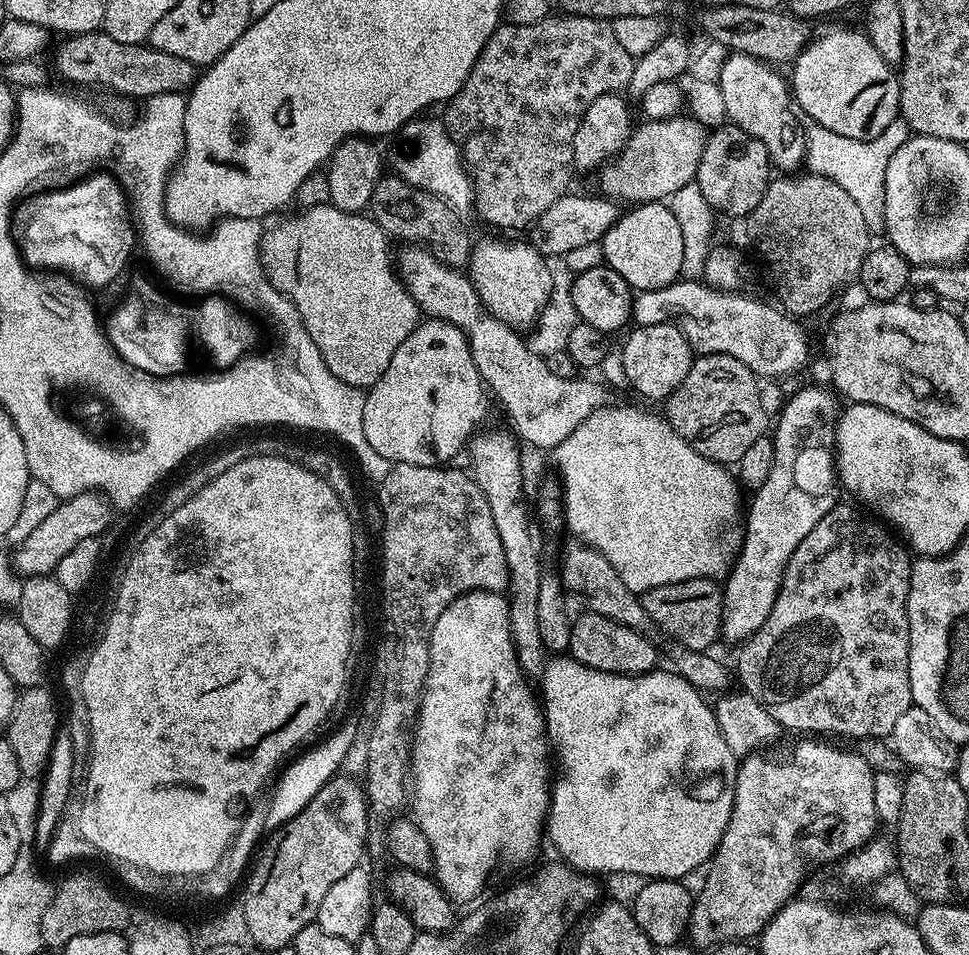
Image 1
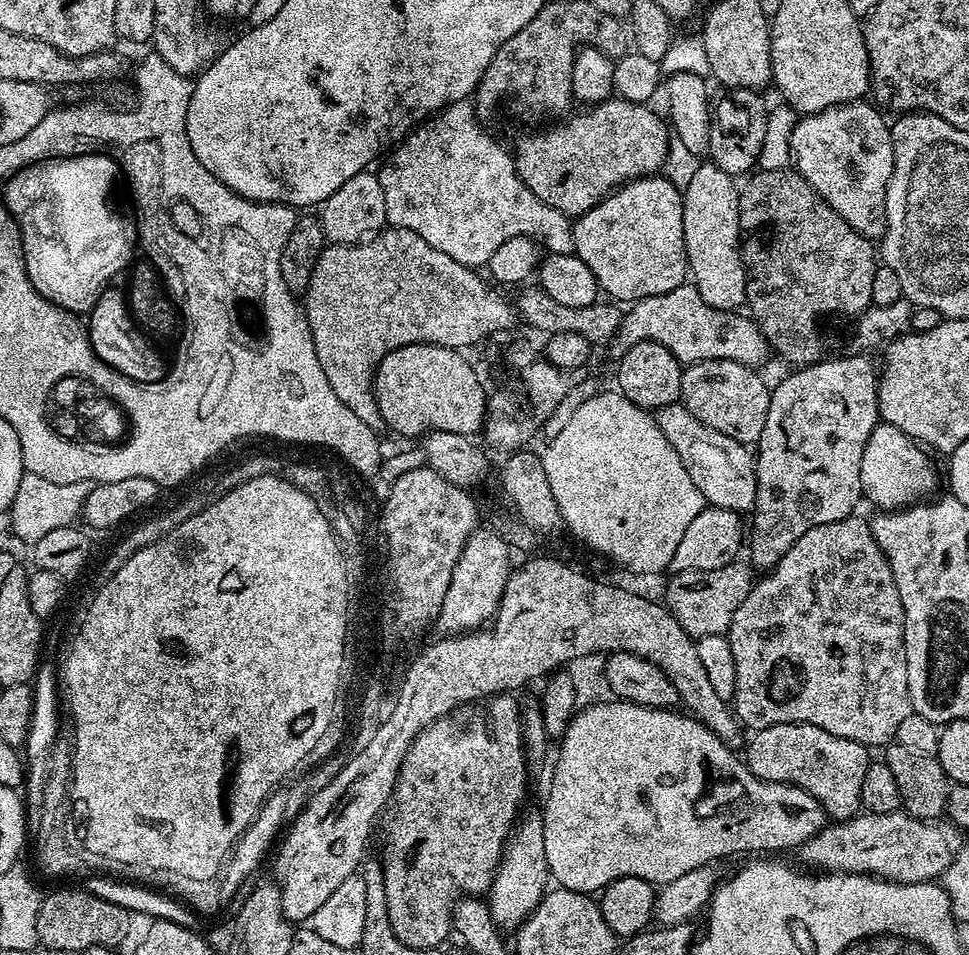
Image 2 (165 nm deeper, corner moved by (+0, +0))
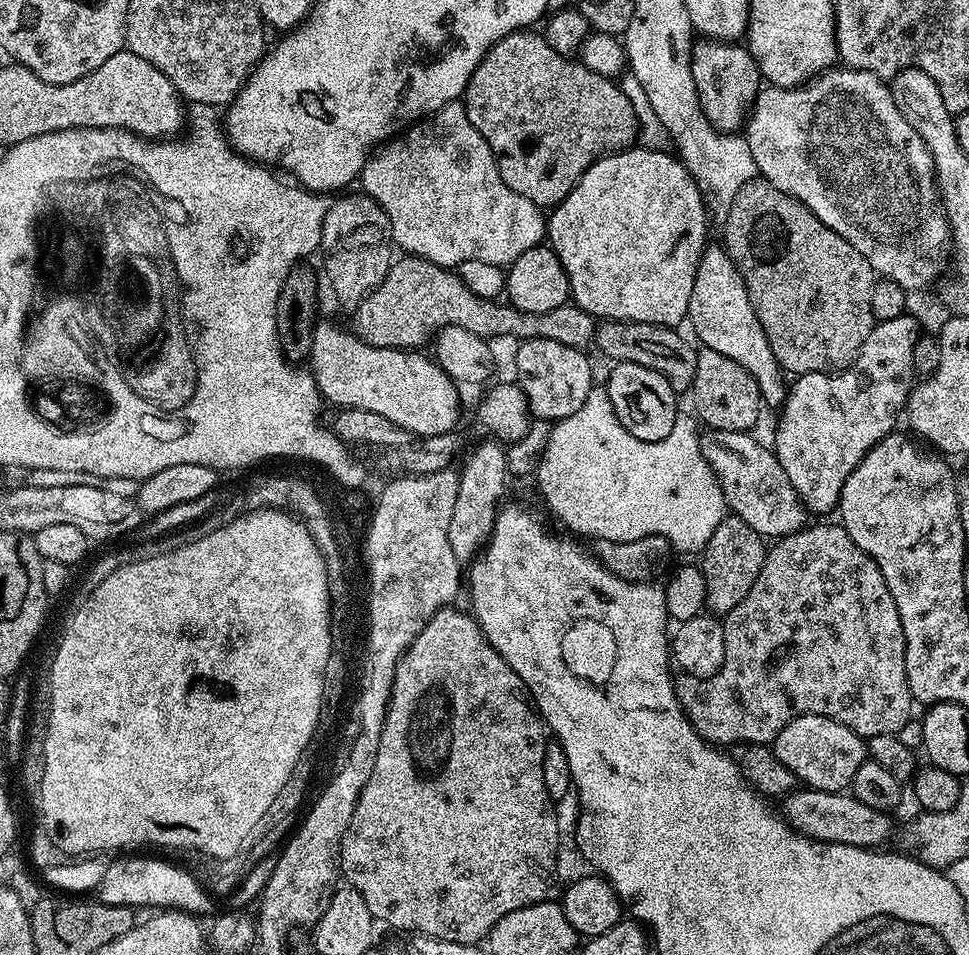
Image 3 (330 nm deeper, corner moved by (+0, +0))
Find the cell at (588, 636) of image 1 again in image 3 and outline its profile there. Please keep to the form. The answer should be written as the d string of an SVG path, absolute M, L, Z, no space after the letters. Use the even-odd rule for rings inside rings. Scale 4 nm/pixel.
M816 524L805 526L801 532L789 536L781 536L771 545L770 551L764 557L764 565L750 586L750 594L734 606L723 617L722 623L728 637L726 642L726 658L716 673L706 678L694 678L683 674L675 677L676 696L692 728L704 741L713 746L731 746L733 744L767 744L771 745L777 734L794 718L806 714L818 714L854 730L861 738L877 736L878 734L897 735L906 721L913 719L914 701L912 691L906 678L906 650L904 649L904 631L902 618L898 614L898 606L894 606L894 598L890 594L890 586L886 586L886 578L882 578L882 570L863 552L850 538L843 524Z

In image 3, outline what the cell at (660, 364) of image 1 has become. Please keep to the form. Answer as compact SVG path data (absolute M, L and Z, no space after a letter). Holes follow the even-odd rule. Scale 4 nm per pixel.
M616 364L613 369L606 381L606 387L618 422L622 422L622 426L642 442L658 442L666 438L666 434L674 430L674 422L678 415L678 394L670 386L670 382L666 382L662 374L646 370L646 366Z

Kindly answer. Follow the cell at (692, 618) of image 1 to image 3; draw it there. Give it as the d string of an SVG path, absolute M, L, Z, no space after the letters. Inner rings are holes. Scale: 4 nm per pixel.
M725 515L718 530L710 534L710 542L704 547L698 560L698 566L704 572L706 580L704 602L707 611L712 614L726 614L734 610L734 606L738 606L738 602L742 602L742 598L750 594L750 586L754 586L762 570L765 555L765 537L750 530L750 526L746 526L746 522L742 522L737 516Z

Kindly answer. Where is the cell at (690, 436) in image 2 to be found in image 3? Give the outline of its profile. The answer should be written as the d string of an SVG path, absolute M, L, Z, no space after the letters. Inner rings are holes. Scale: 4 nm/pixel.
M705 431L700 437L700 449L716 472L727 511L746 522L750 530L765 538L779 538L801 532L809 523L810 513L794 486L790 486L775 451L758 446L748 432Z

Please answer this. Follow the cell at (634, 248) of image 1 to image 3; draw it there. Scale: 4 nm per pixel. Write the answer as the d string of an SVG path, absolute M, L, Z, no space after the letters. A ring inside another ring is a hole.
M633 146L625 148L623 152L612 152L609 156L596 160L580 175L578 182L570 190L570 194L566 194L566 198L562 198L560 203L547 213L546 223L546 240L554 250L558 262L562 262L562 270L566 270L571 303L577 304L600 322L629 320L630 322L650 322L669 326L680 326L680 323L682 325L685 323L690 306L690 292L694 287L699 260L710 240L708 239L710 212L706 207L705 193L700 191L696 179L688 173L684 163L671 151L656 152L653 148Z

